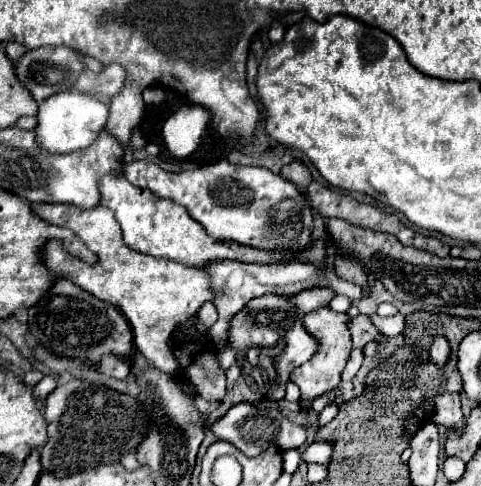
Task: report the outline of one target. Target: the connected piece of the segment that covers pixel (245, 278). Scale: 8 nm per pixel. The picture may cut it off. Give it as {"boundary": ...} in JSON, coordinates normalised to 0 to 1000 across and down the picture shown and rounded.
{"boundary":[[[453,535],[453,543],[437,543],[437,551],[424,551],[424,560],[437,568],[437,584],[445,593],[445,630],[453,638],[453,663],[437,675],[437,695],[453,716],[470,712],[470,658],[499,642],[516,617],[549,605],[607,609],[632,601],[636,593],[665,593],[665,576],[674,568],[674,560],[665,560],[653,543],[620,535],[603,535],[590,543],[486,543],[478,535]]]}

